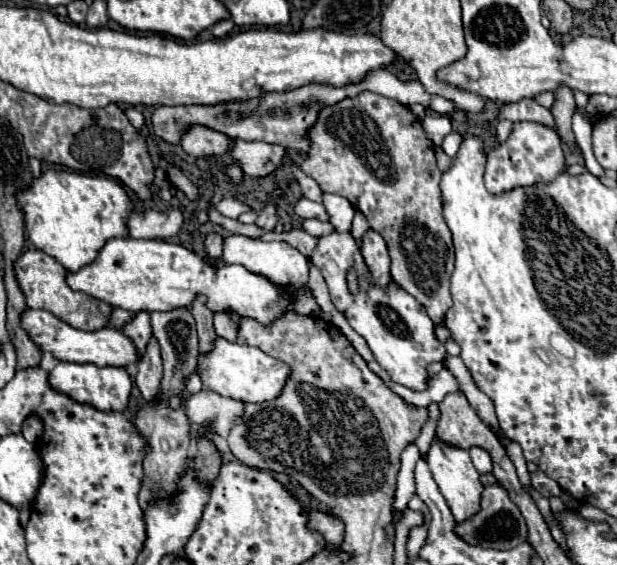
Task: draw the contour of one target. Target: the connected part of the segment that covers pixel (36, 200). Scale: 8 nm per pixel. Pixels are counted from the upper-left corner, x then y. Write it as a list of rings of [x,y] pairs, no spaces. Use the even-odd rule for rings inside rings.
[[[48,168],[34,178],[26,190],[18,192],[16,202],[24,212],[28,240],[70,272],[78,272],[82,266],[90,264],[106,238],[128,236],[126,218],[132,210],[132,202],[124,186],[108,176],[84,176]]]

